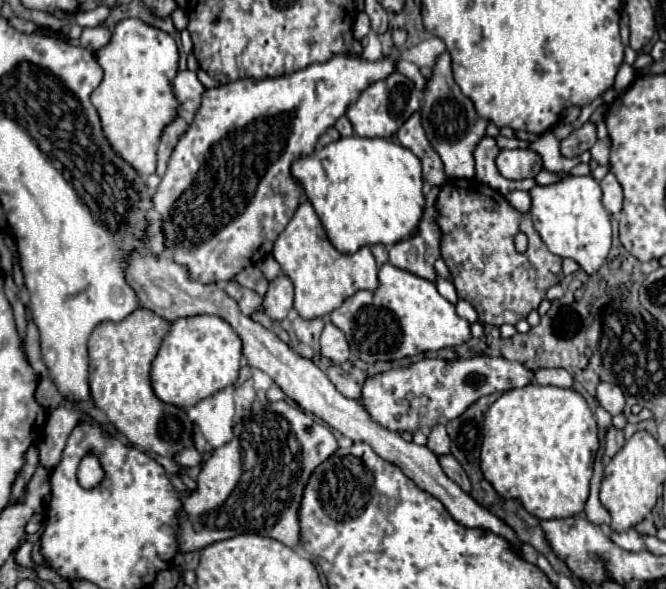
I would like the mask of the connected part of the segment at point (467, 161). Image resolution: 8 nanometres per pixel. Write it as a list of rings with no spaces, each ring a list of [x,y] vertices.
[[[442,53],[436,59],[432,79],[428,81],[428,85],[424,89],[424,105],[420,111],[422,111],[424,131],[426,131],[432,147],[440,155],[446,175],[450,179],[472,179],[474,177],[472,151],[474,151],[476,143],[486,135],[488,121],[476,113],[472,101],[468,101],[468,97],[464,97],[464,93],[460,93],[460,87],[454,83],[448,53]]]

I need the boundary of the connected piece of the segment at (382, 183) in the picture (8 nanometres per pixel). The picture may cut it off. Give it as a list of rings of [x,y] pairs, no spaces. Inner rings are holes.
[[[358,135],[342,137],[308,157],[296,159],[292,163],[292,179],[302,187],[306,199],[320,217],[330,243],[340,253],[356,253],[360,247],[376,243],[394,245],[400,237],[412,237],[412,229],[416,229],[424,211],[420,159],[392,139],[368,139]]]

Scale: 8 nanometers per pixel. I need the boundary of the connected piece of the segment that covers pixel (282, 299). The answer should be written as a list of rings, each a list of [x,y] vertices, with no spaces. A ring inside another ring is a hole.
[[[278,275],[270,283],[262,305],[266,307],[268,317],[272,317],[274,321],[282,321],[288,315],[288,311],[292,309],[292,299],[294,299],[292,281],[286,275]]]

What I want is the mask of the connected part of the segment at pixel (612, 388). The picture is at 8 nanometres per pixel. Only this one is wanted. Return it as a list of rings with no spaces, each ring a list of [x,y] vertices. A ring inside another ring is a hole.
[[[600,383],[596,387],[596,399],[598,403],[612,415],[616,413],[622,413],[624,409],[624,395],[620,391],[618,385],[612,385],[612,383]]]

